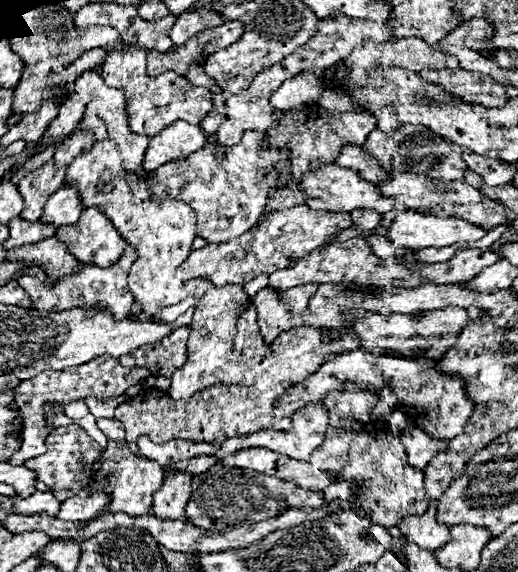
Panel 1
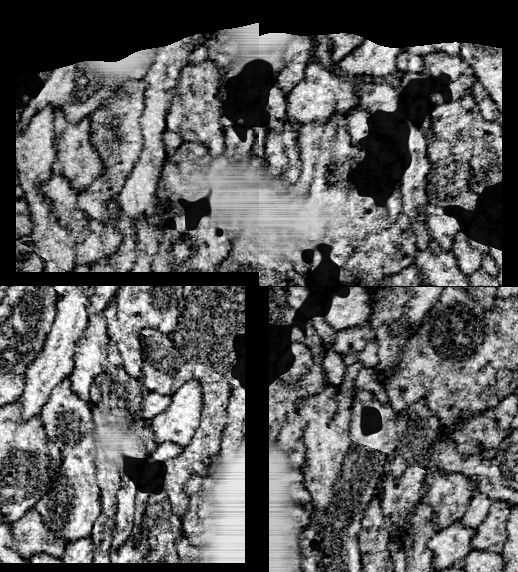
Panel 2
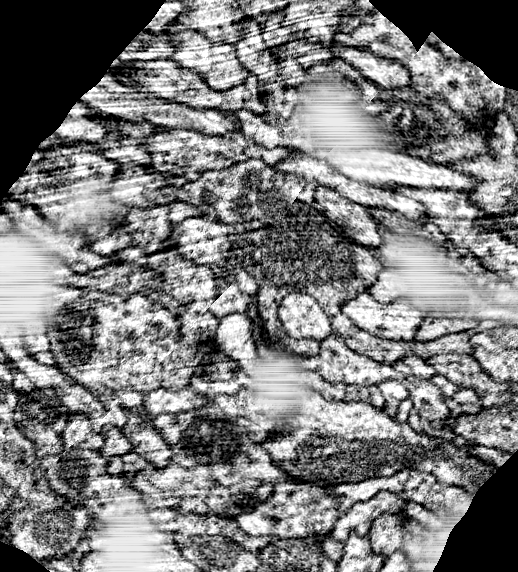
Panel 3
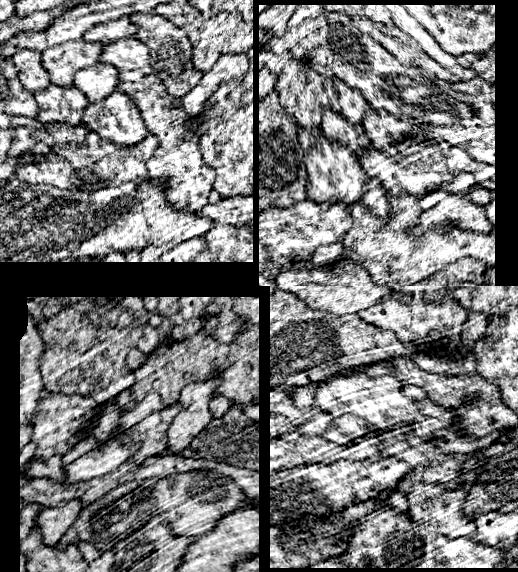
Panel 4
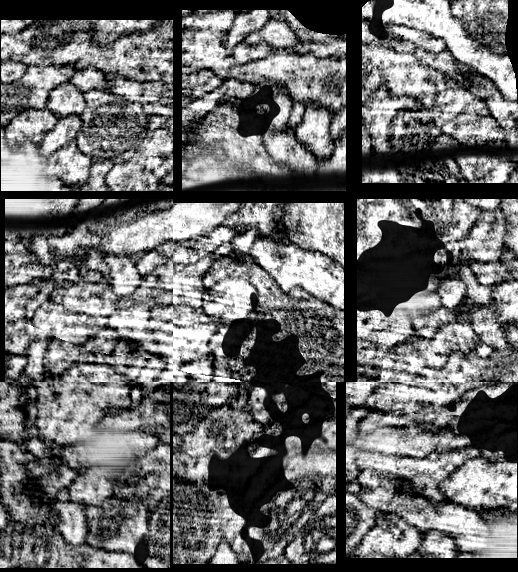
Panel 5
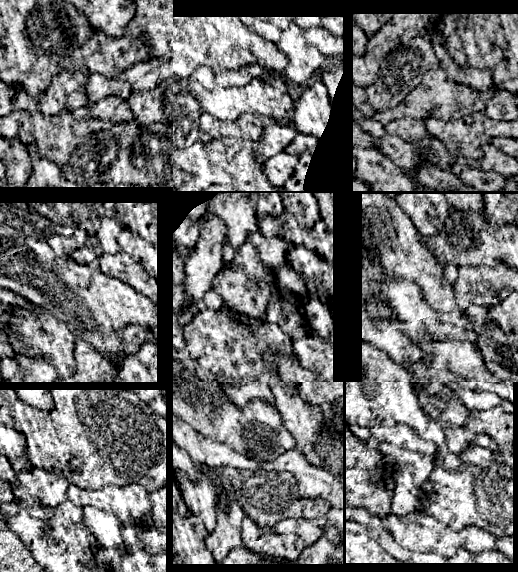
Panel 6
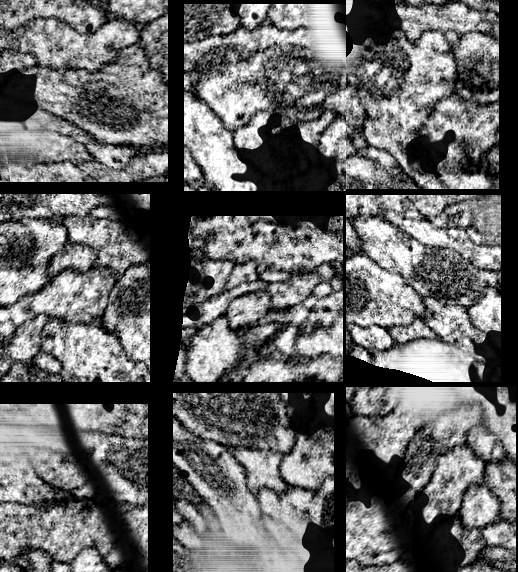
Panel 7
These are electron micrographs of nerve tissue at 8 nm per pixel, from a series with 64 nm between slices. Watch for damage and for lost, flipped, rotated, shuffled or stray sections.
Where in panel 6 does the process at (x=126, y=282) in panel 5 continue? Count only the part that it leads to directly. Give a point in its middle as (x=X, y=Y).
(x=109, y=233)

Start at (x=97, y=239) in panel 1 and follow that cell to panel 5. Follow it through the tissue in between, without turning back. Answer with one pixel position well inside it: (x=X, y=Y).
(x=73, y=168)

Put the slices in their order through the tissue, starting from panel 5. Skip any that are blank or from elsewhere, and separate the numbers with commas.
5, 3, 2, 6, 4, 7, 1

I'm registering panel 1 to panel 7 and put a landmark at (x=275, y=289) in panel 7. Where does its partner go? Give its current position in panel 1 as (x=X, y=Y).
(x=515, y=169)

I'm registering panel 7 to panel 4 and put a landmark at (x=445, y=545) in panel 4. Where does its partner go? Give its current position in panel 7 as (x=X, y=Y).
(x=303, y=500)

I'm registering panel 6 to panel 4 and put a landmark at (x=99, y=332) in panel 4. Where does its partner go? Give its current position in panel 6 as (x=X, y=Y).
(x=241, y=375)

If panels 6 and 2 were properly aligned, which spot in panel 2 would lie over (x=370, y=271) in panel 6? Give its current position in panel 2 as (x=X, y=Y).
(x=43, y=337)

